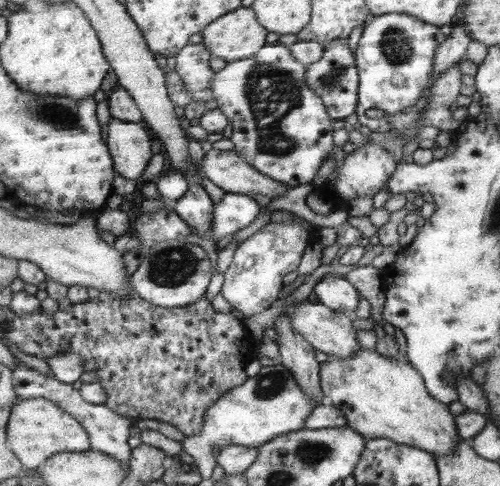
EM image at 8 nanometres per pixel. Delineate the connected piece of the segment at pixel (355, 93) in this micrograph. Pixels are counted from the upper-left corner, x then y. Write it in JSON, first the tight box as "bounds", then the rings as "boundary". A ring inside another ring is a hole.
{"bounds":[307,40,360,121],"boundary":[[[336,40],[324,45],[324,56],[308,67],[307,81],[309,88],[324,102],[334,121],[345,120],[357,112],[360,103],[360,69],[357,67],[356,53],[352,52],[347,40]]]}

